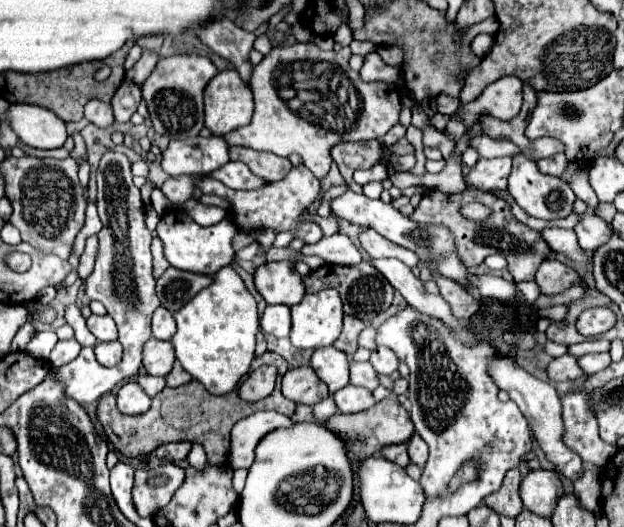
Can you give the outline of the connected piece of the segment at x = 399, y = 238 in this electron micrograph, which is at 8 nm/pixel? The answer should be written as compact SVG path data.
M348 190L348 192L344 192L342 196L334 198L332 204L330 204L330 208L332 208L332 214L336 214L338 218L344 218L344 220L348 220L348 222L352 222L352 224L358 224L358 226L362 226L362 228L372 228L372 230L376 230L378 234L382 234L384 238L388 238L390 242L400 244L400 246L416 252L416 254L422 258L422 262L426 262L426 258L428 258L432 252L436 252L436 254L442 252L446 258L440 262L440 274L456 280L456 282L460 282L464 288L468 288L468 286L466 286L466 276L470 276L470 272L466 270L466 266L464 266L464 264L458 260L458 256L454 254L454 242L452 242L452 238L450 238L448 228L444 228L444 226L434 226L434 224L432 224L432 226L430 226L430 224L416 224L414 220L406 218L406 216L400 214L396 208L392 208L392 204L384 204L382 200L370 200L370 198L366 198L364 194L356 194L356 192L352 192L352 190Z

